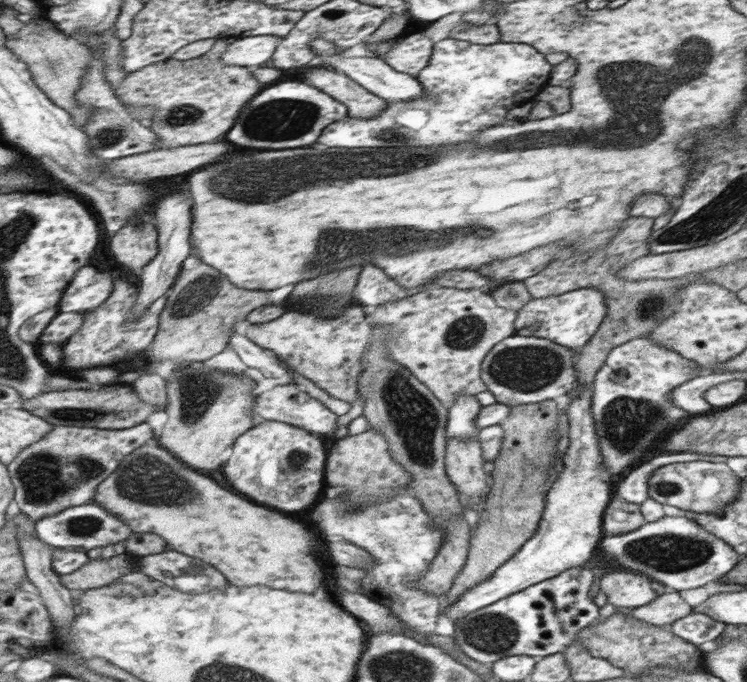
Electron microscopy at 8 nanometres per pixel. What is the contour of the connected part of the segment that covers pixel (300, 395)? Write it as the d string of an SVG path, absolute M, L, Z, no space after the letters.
M281 384L262 392L254 399L253 416L258 420L272 420L290 423L295 427L302 427L310 433L319 434L319 436L330 440L336 424L336 414L332 414L322 402L314 400L306 392L300 392L300 388L294 384Z

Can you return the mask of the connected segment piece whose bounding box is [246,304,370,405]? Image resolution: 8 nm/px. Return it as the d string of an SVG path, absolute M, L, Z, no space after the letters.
M360 304L344 308L336 318L320 316L316 312L290 309L273 321L251 323L246 330L246 338L263 349L274 351L276 356L299 370L318 388L325 390L332 398L344 400L350 405L360 395L356 390L356 378L364 371L362 356L368 352L370 326L366 324L366 314Z

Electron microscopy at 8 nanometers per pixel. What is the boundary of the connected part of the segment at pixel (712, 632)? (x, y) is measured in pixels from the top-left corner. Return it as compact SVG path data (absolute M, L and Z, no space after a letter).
M691 613L667 627L686 642L698 646L709 640L715 641L724 632L724 624L708 618L706 614Z

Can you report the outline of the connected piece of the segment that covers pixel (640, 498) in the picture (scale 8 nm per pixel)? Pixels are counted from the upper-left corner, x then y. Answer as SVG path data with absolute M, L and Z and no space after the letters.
M656 454L648 461L642 461L640 465L634 467L626 477L622 477L622 481L618 482L618 492L615 494L616 498L632 502L632 504L642 504L648 500L648 479L650 473L654 473L656 469L664 466L664 454Z

